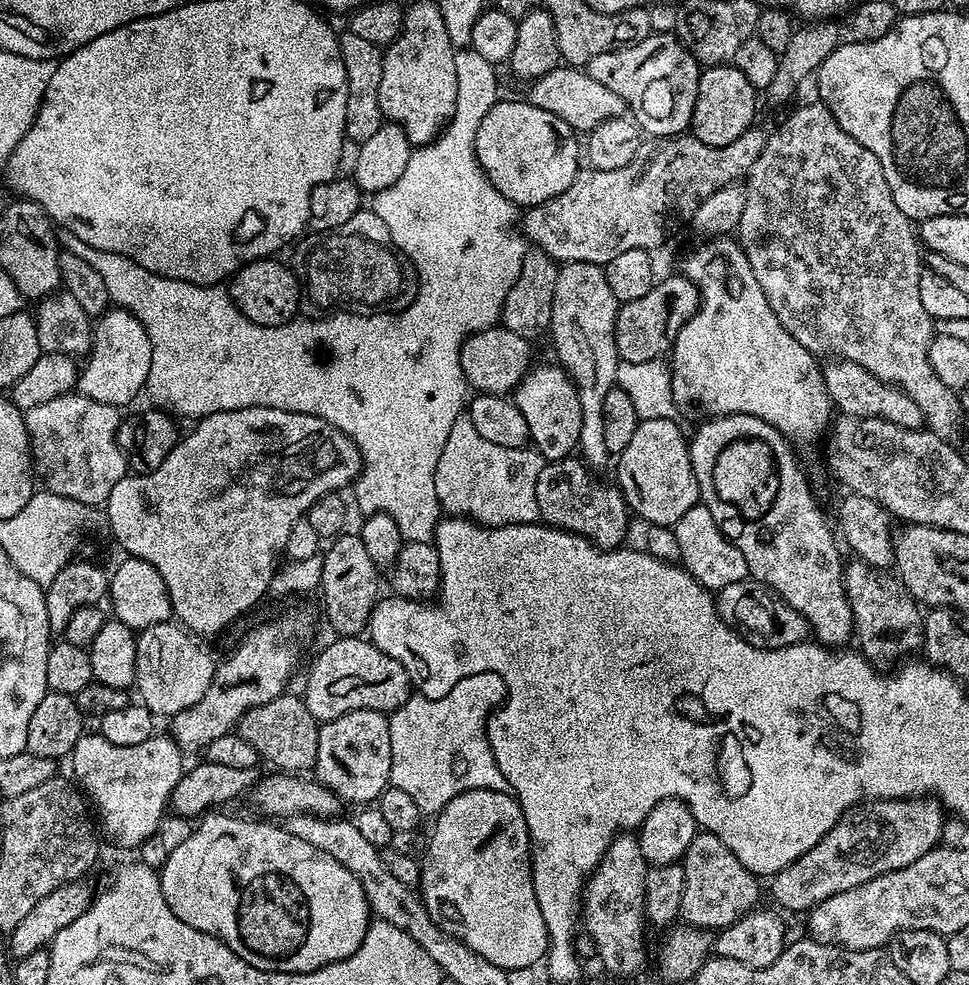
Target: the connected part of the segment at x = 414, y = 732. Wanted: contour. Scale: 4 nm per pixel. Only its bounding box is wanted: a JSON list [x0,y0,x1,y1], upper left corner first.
[388,711,509,813]

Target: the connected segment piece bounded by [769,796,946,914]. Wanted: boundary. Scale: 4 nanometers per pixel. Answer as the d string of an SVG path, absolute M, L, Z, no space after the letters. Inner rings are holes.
M932 796L865 801L849 809L818 845L777 872L769 881L770 894L786 910L811 911L835 894L916 862L939 845L944 816L943 805Z

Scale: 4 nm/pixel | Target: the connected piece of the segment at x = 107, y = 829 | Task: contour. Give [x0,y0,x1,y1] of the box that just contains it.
[70,734,186,850]

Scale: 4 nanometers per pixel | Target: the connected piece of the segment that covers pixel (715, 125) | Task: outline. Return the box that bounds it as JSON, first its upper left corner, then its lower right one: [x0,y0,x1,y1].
[691,63,758,146]

